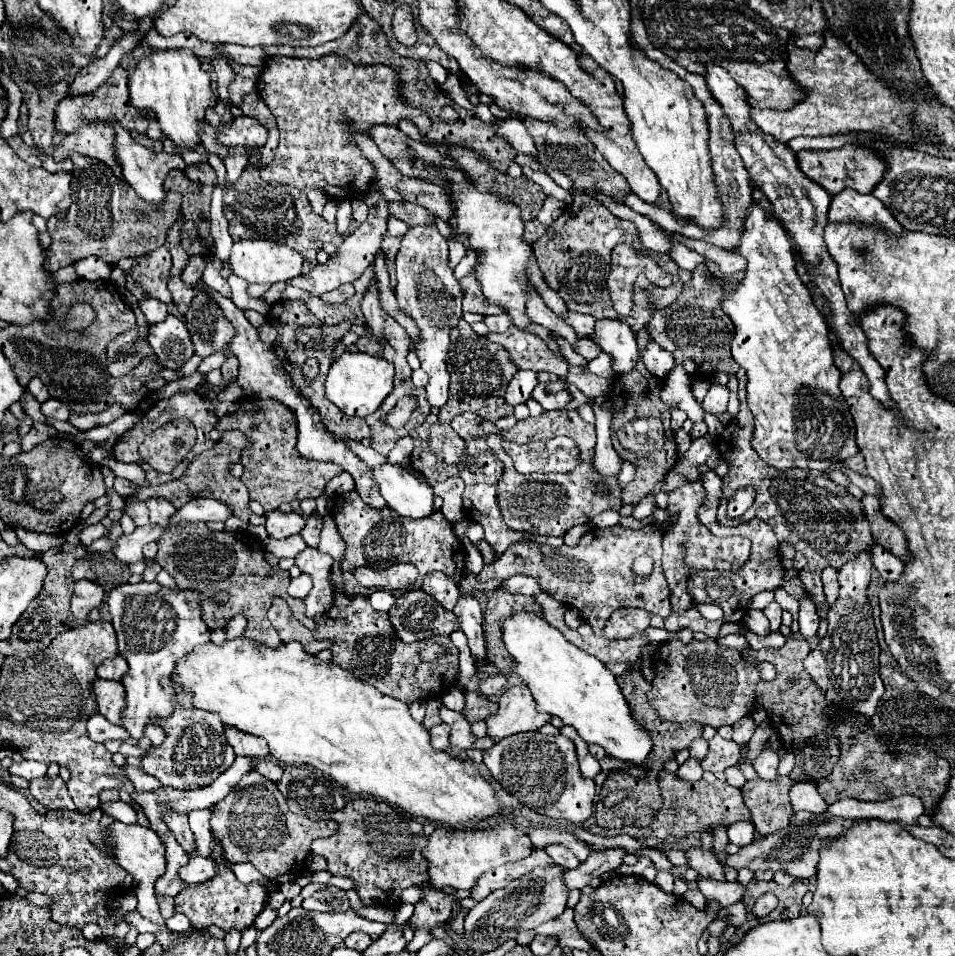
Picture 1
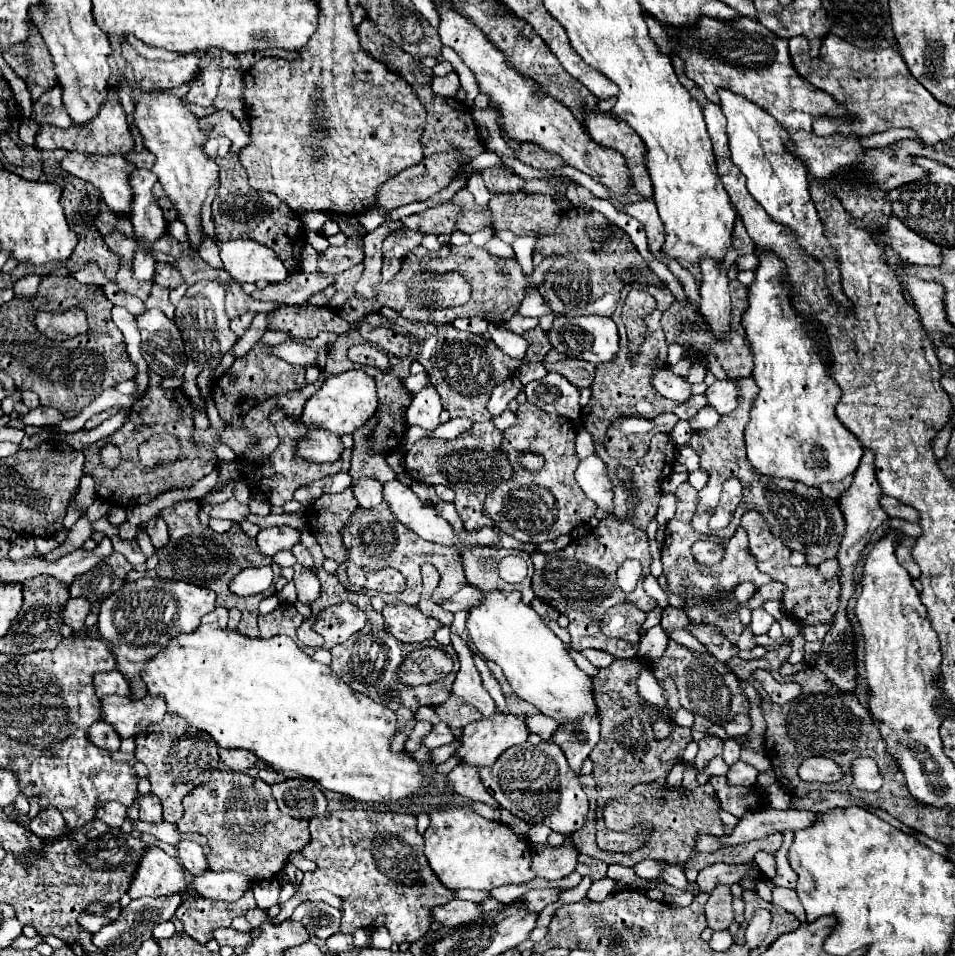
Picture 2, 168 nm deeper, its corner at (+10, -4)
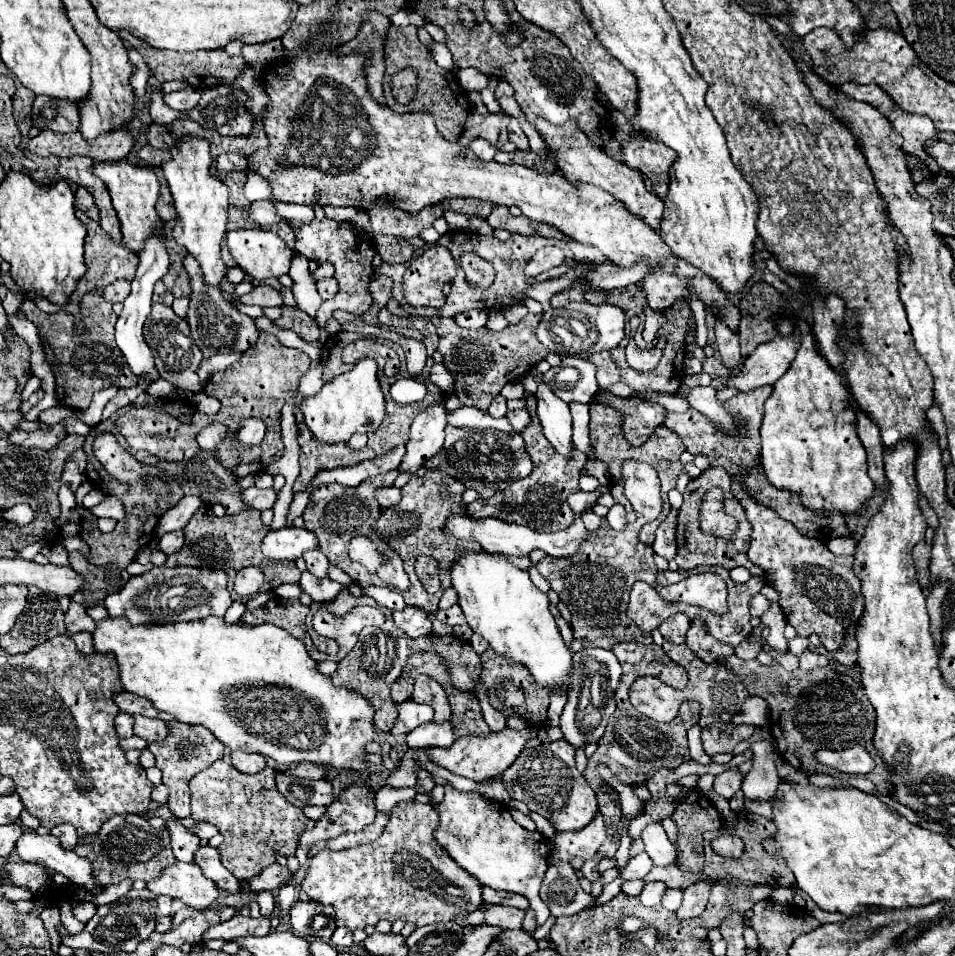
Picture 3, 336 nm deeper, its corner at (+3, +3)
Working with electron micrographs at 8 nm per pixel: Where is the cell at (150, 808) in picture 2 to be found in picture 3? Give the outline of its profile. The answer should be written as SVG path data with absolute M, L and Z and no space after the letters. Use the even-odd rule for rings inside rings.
M178 819L166 823L166 827L172 837L172 851L176 859L184 863L194 863L194 853L200 847L200 839L194 833L190 833Z

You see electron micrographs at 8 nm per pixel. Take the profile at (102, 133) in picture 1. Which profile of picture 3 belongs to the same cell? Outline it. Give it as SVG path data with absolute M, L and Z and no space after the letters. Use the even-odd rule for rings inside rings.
M126 161L116 163L98 163L94 167L96 175L106 183L108 193L112 197L112 205L120 219L120 231L122 231L122 243L132 251L140 253L144 251L144 241L160 227L160 217L156 215L154 203L160 193L160 183L156 179L156 173L152 169L132 167Z

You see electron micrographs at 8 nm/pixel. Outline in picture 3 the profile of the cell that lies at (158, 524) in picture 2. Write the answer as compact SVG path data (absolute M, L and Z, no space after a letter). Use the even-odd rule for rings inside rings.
M182 529L172 531L172 533L166 533L166 535L160 537L160 549L162 549L166 555L172 555L172 553L180 551L182 545L184 545L184 533L182 533Z

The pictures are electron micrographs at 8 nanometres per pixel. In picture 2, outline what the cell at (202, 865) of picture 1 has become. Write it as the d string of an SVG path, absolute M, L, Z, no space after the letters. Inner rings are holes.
M205 870L205 874L191 878L191 888L197 894L213 900L225 900L225 902L239 900L249 886L251 880L245 874L237 874L237 872Z

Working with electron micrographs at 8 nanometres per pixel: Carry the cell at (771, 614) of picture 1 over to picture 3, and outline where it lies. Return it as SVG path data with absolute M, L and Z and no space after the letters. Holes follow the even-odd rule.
M754 595L752 603L750 603L750 615L760 617L768 609L768 605L770 605L770 601L764 595Z

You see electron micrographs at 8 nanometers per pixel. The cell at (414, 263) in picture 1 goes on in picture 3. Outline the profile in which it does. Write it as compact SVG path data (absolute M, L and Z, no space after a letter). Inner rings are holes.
M442 403L428 407L424 413L416 415L410 427L410 441L406 443L408 453L404 455L398 471L416 473L428 459L432 459L444 445L446 409Z

